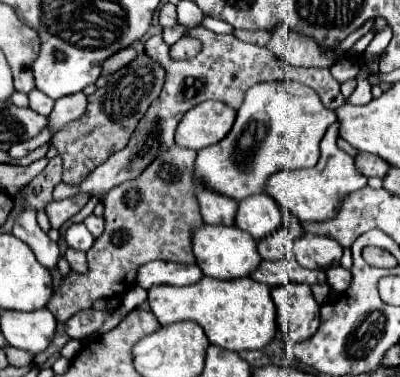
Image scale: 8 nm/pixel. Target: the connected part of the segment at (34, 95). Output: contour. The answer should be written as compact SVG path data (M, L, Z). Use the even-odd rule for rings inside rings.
M33 89L29 93L29 107L39 115L49 115L53 111L53 105L55 105L55 99L43 95L39 89Z

